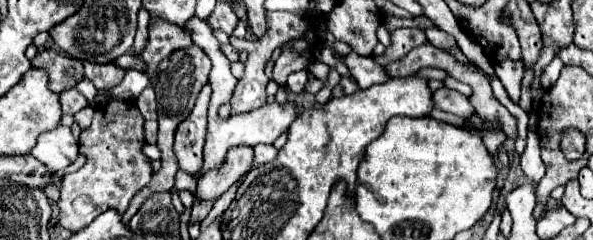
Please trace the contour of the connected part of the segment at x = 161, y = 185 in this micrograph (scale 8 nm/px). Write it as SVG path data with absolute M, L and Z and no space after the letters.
M195 43L183 49L175 49L169 57L169 67L161 73L159 83L157 83L157 109L159 109L159 135L157 135L157 147L161 149L161 169L153 175L153 179L149 181L149 185L145 185L135 197L133 203L129 203L129 209L123 215L123 221L129 223L131 217L139 211L139 207L145 203L145 199L149 199L149 195L159 193L159 191L171 191L173 181L175 181L175 173L179 169L177 165L177 157L173 153L173 133L175 127L191 113L197 93L201 91L201 87L207 83L211 71L211 59L205 55L205 51L201 47L197 47Z

